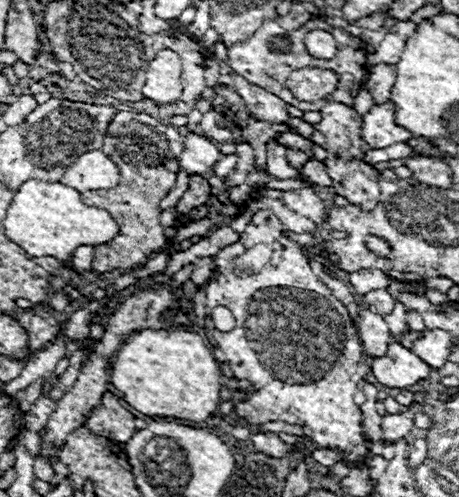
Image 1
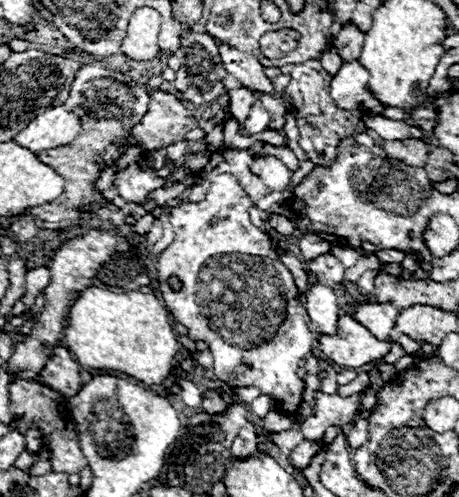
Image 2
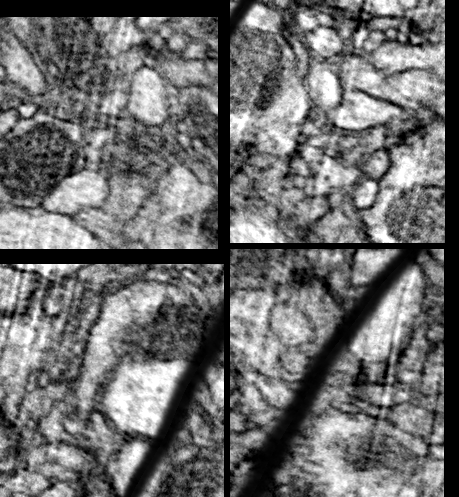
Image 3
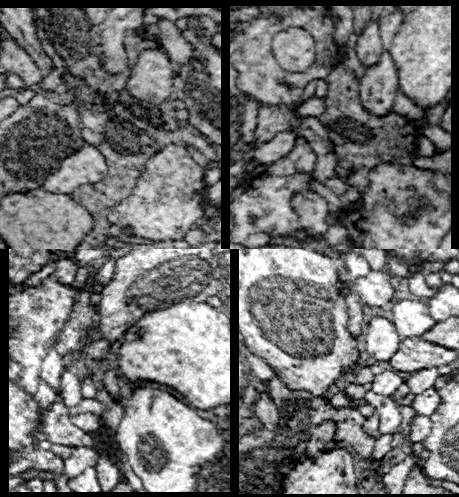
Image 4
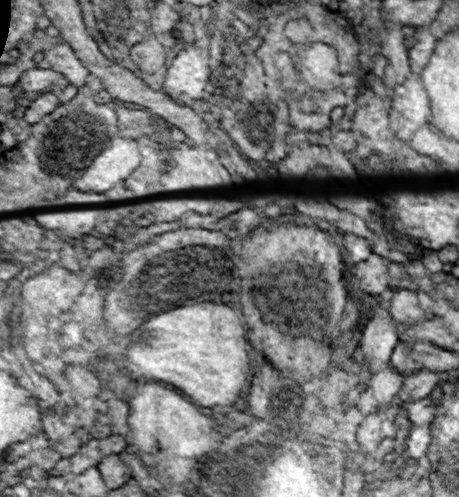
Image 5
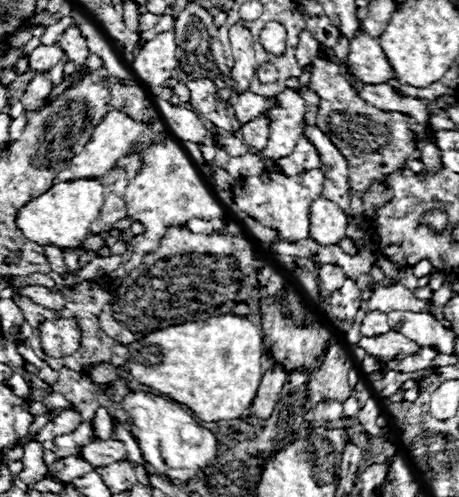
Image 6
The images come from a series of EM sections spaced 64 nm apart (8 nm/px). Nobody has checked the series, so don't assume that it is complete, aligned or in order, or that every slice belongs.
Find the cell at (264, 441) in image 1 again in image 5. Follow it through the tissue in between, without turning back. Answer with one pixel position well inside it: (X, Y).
(259, 393)

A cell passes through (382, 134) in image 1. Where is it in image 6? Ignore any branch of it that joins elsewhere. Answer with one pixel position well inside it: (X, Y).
(369, 65)

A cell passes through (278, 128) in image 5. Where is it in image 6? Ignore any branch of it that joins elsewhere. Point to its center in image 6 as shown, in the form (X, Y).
(242, 43)

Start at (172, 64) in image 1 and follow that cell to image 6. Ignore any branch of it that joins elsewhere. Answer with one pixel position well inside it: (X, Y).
(157, 62)

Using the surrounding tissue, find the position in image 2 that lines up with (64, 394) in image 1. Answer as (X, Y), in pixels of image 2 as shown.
(14, 341)

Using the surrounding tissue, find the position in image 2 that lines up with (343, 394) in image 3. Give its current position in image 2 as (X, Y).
(362, 125)

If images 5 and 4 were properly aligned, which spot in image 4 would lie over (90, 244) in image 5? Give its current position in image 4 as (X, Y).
(83, 255)

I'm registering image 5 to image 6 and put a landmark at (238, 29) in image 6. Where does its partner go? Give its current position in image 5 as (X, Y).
(282, 47)

